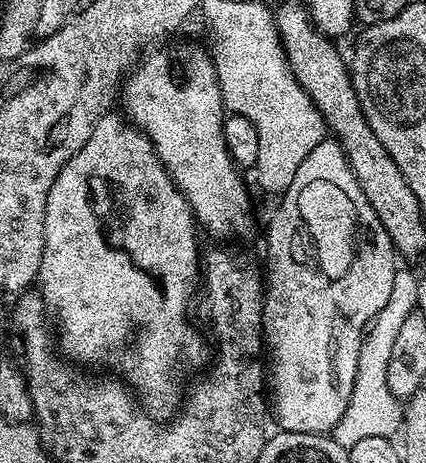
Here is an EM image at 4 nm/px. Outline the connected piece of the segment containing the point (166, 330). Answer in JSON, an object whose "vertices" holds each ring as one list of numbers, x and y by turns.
{"vertices":[[111,111,98,120,96,127,92,127,92,135,88,135,88,143,84,143,84,147,80,147,80,151,76,151,76,155,72,155,72,159,68,159,68,163,64,163,60,175,56,175,56,179,48,191,46,214,44,215,44,251,42,252,42,262,38,268,36,285,41,292,42,300,46,303,47,310,52,314,52,321,56,326,56,344,59,350,71,358,111,357,118,364,119,371,122,372,119,373,121,380,130,386,142,408,151,414,162,415,158,413,166,413,170,408,173,410,183,396,184,389,178,386,182,381,182,372,185,369,198,369,202,364,205,366,208,361,208,353,206,357,206,349,202,346,201,335,190,326,190,321,186,318,186,312,190,309,190,300,193,297,195,300,196,290,200,285,199,230,196,228,194,212,191,211,190,204,186,202,181,191,175,187,168,171,154,154,154,148,150,140,146,138,146,134,131,124,125,116,117,117,116,114,117,112]]}

